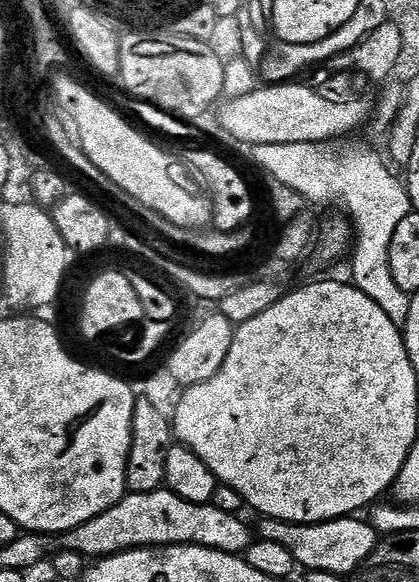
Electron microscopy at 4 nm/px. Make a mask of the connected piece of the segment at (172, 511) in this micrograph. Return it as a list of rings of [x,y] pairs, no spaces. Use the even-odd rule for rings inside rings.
[[[170,490],[158,492],[133,492],[118,500],[105,514],[77,526],[58,537],[67,552],[80,552],[83,556],[106,558],[118,556],[136,548],[170,548],[172,544],[196,544],[218,552],[246,553],[253,542],[253,532],[239,521],[234,512],[216,508],[214,503],[185,502]]]

